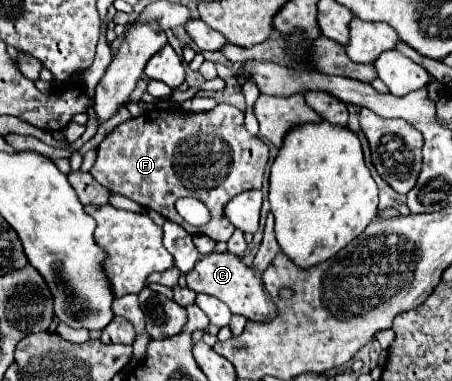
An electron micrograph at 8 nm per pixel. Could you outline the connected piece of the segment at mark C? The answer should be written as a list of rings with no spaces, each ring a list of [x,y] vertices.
[[[229,252],[225,254],[209,254],[197,266],[193,272],[187,274],[187,288],[199,294],[211,294],[225,302],[233,314],[241,314],[251,322],[269,322],[277,314],[277,306],[271,302],[271,296],[265,292],[261,274],[251,270],[239,256],[233,256]]]

